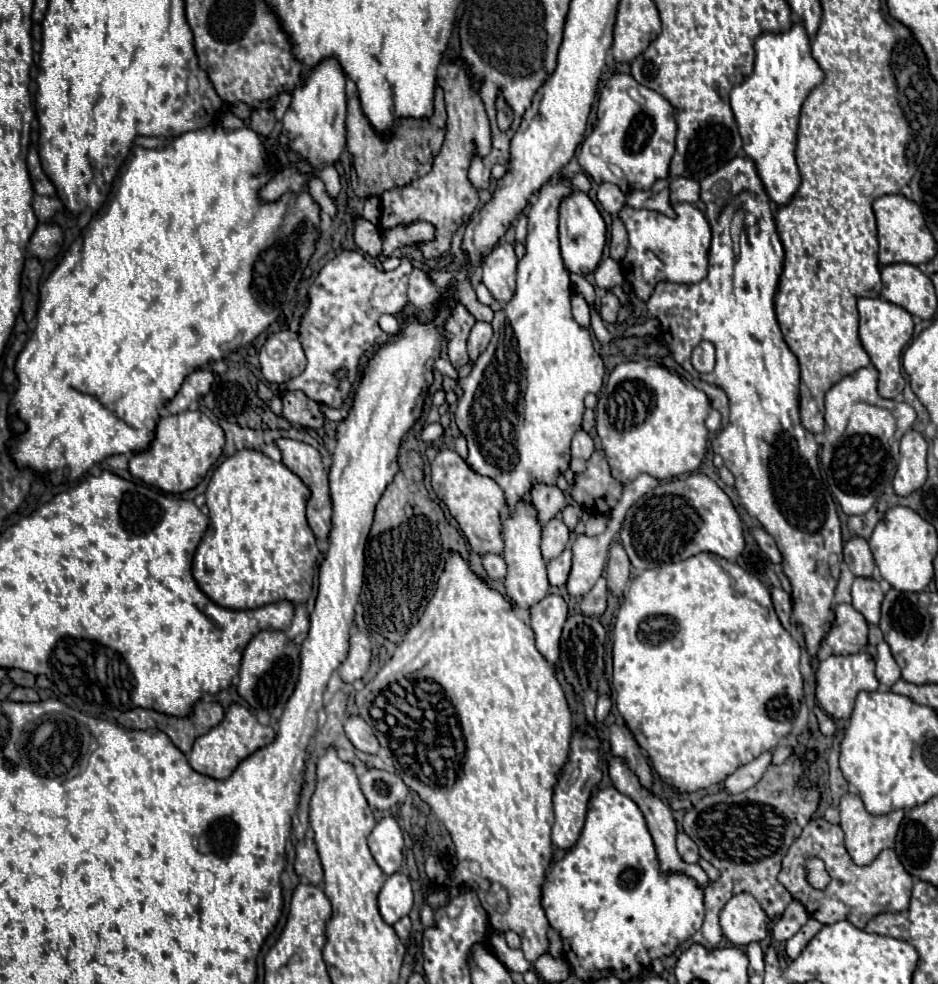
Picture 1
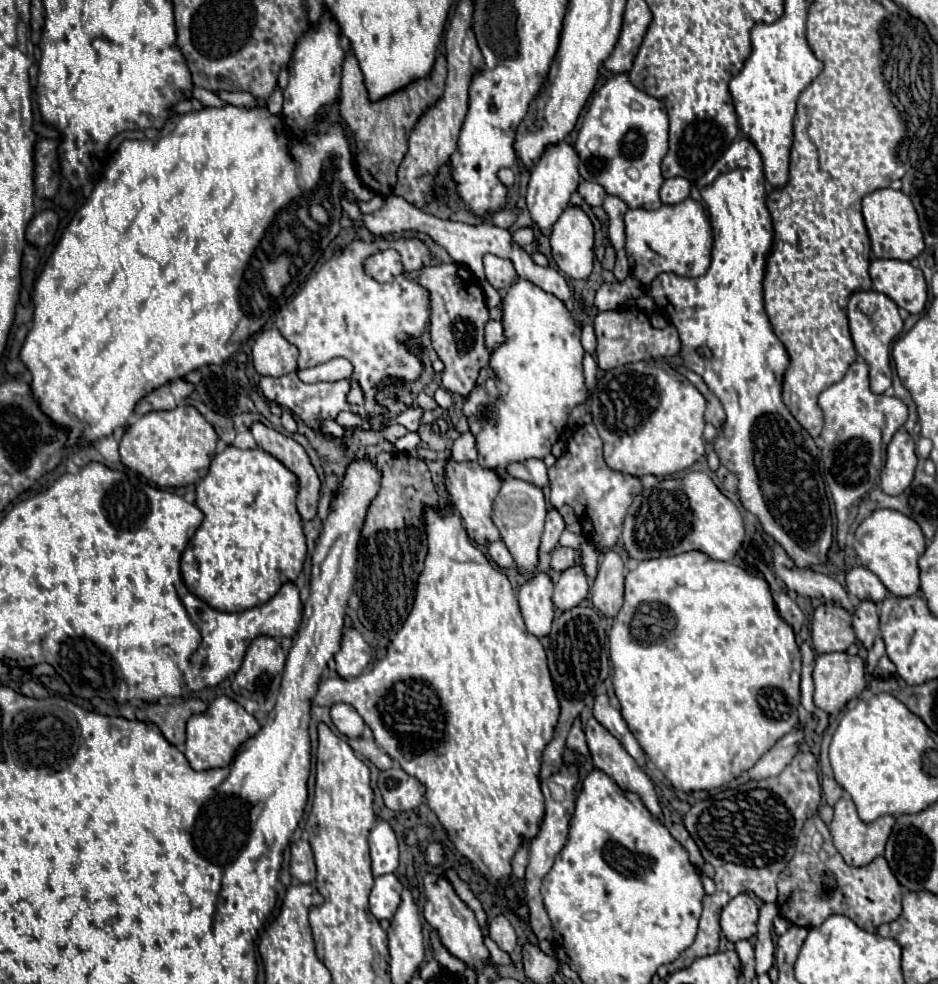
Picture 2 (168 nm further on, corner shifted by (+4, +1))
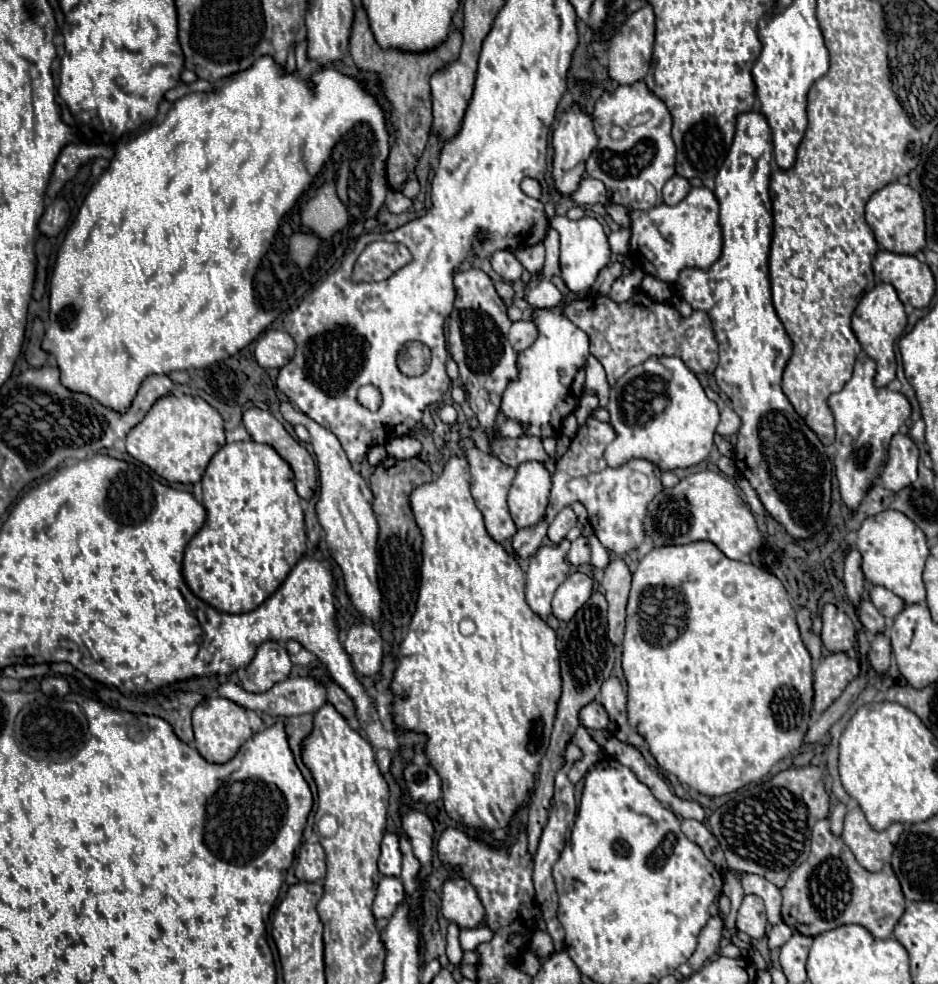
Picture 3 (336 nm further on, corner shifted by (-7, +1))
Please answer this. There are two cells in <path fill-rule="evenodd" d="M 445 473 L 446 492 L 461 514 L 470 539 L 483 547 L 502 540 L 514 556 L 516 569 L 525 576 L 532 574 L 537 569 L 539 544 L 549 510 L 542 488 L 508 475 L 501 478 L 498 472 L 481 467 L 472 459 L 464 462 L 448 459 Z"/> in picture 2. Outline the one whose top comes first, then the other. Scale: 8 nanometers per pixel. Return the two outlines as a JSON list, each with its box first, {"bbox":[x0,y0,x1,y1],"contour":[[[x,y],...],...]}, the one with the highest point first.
[{"bbox":[446,459,502,547],"contour":[[[448,459],[446,465],[446,488],[454,509],[461,514],[468,536],[477,546],[488,547],[501,540],[501,533],[492,521],[492,506],[502,487],[502,478],[493,469],[481,467],[476,460],[455,462]]]},{"bbox":[492,475,549,576],"contour":[[[508,475],[502,478],[501,490],[493,502],[492,521],[501,533],[501,540],[514,556],[516,569],[525,576],[537,569],[539,544],[549,510],[545,502],[542,488]]]}]

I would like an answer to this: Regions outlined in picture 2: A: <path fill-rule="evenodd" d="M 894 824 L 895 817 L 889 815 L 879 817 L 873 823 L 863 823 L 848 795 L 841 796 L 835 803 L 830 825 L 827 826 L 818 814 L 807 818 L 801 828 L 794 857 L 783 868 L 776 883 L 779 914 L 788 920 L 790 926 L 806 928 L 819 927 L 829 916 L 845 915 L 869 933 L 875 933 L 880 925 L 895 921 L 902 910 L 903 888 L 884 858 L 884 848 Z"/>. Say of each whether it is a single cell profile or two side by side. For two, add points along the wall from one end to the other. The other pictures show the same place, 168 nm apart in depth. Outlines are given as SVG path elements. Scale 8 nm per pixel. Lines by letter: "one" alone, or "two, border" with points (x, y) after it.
A: two, border (828, 826), (834, 847), (848, 864), (863, 866), (877, 856), (883, 856)

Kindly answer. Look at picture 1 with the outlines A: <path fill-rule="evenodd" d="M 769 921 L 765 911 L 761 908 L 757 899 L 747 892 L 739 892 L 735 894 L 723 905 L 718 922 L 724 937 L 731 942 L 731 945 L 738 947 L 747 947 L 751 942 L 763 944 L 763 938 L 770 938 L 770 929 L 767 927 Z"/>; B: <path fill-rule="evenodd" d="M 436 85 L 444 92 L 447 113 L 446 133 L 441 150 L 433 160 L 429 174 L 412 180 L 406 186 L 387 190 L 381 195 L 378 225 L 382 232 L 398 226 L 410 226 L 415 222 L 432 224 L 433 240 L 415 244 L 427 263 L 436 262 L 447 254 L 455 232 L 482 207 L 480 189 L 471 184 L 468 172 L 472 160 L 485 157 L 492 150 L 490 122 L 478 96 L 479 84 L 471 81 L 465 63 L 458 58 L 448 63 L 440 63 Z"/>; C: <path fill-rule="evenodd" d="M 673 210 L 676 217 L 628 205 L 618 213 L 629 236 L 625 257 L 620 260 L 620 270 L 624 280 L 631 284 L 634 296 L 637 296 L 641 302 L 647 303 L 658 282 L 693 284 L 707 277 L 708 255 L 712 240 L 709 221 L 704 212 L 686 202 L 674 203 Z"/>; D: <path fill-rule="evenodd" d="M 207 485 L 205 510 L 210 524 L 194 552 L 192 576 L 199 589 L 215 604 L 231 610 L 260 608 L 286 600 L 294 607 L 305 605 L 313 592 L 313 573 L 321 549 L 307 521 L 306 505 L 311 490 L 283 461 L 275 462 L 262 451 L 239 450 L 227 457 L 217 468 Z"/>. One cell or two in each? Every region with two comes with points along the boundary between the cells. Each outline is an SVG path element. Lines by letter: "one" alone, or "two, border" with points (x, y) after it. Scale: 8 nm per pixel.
A: one
B: one
C: one
D: one

